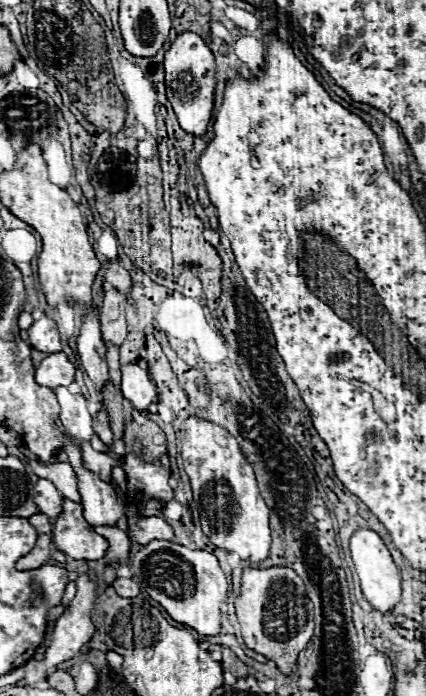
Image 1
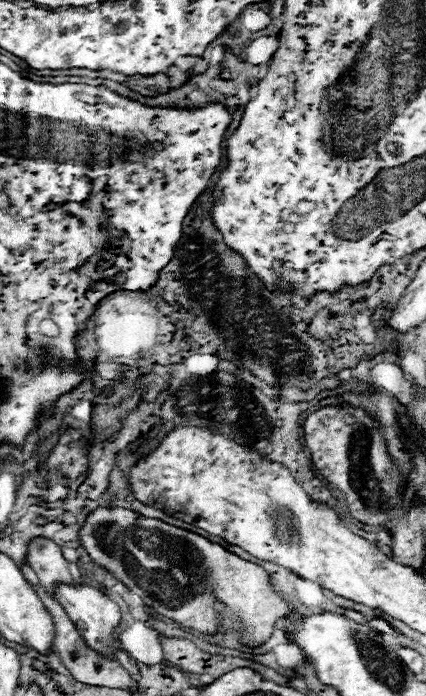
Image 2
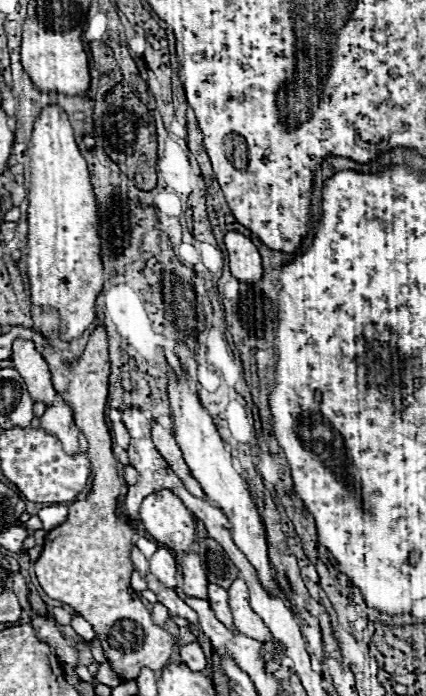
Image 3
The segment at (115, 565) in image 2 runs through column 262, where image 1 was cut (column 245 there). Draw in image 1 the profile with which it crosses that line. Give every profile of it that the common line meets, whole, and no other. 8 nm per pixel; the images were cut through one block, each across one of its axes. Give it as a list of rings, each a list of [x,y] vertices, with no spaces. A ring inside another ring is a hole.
[[[274,566],[274,568],[244,568],[242,574],[242,586],[240,586],[240,596],[236,598],[236,614],[242,626],[242,636],[248,648],[254,652],[266,656],[268,660],[276,662],[278,670],[282,674],[290,674],[292,666],[296,664],[296,658],[302,648],[306,648],[312,632],[314,632],[314,622],[310,620],[310,614],[306,612],[306,590],[300,580],[300,576],[286,566]]]

